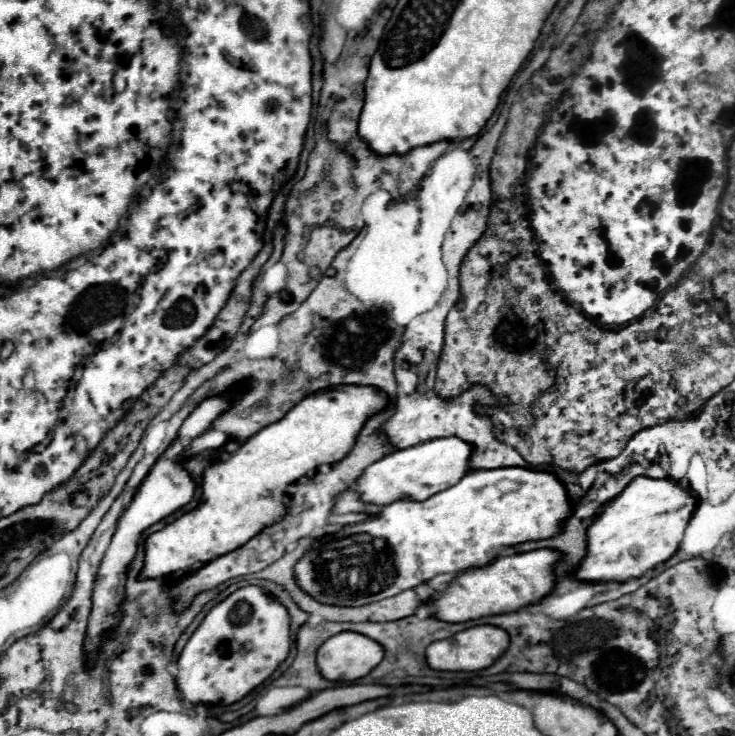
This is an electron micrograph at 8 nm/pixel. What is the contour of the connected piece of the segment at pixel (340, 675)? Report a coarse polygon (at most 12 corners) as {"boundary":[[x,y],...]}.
{"boundary":[[342,631],[318,649],[328,681],[354,683],[384,657],[362,633]]}

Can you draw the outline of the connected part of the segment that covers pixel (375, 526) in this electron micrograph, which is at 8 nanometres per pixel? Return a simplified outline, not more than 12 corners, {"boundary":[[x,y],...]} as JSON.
{"boundary":[[526,467],[468,471],[316,539],[296,581],[374,603],[552,539],[574,509]]}

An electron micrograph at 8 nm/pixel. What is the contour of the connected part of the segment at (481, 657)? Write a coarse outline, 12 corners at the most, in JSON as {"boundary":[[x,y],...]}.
{"boundary":[[476,625],[430,643],[438,671],[480,671],[500,659],[504,629]]}

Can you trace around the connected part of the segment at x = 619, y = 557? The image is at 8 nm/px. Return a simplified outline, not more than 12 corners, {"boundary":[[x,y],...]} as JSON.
{"boundary":[[636,477],[588,527],[582,581],[668,561],[698,501]]}

